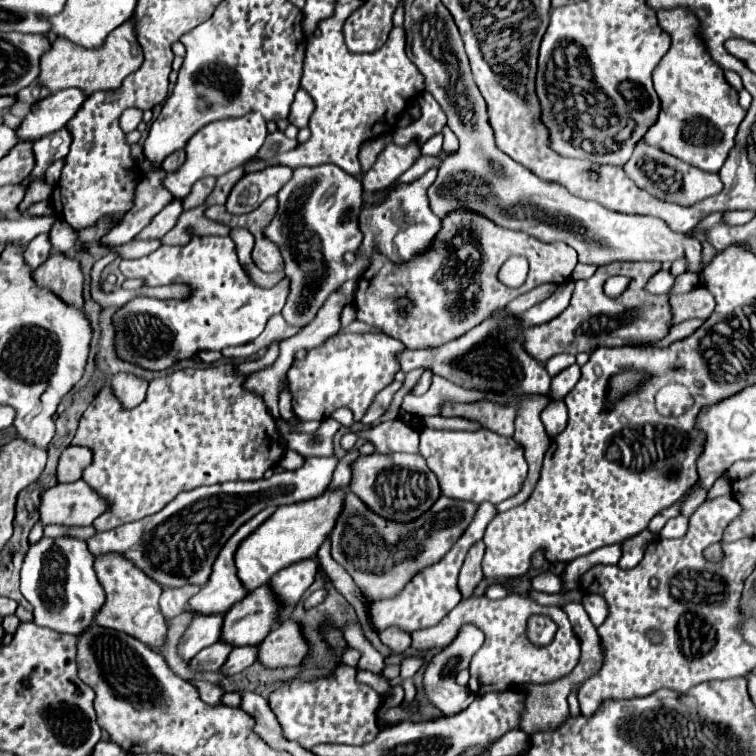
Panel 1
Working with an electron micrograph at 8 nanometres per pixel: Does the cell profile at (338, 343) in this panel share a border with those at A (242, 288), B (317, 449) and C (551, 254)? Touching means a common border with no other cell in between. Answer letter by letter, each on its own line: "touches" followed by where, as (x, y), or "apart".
A: apart
B: touches (314, 420)
C: touches (394, 338)

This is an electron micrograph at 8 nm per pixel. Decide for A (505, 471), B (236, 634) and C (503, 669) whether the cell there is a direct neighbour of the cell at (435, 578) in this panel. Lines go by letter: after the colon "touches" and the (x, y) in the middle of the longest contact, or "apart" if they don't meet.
A: touches (487, 501)
B: apart
C: touches (436, 623)

